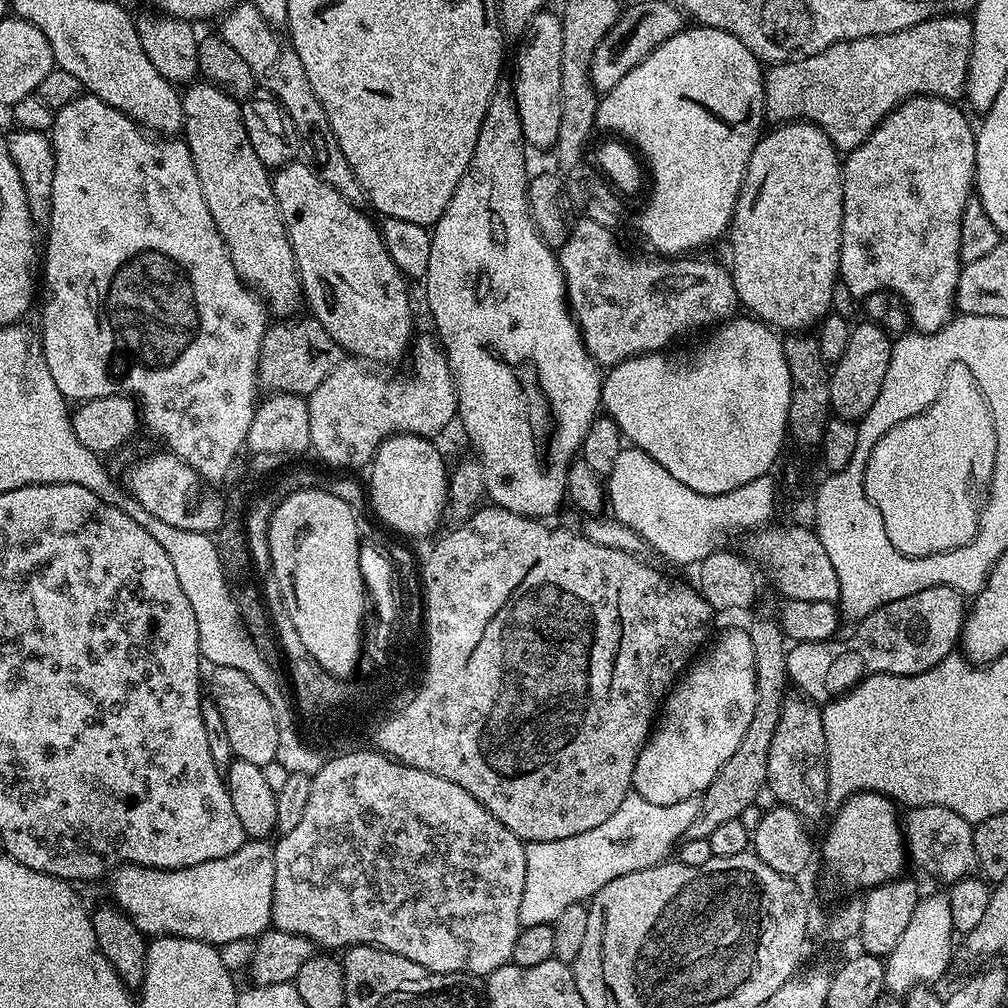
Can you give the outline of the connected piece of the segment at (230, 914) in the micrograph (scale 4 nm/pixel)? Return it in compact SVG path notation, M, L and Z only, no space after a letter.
M249 839L234 854L226 858L214 858L214 862L200 862L198 866L189 868L175 868L174 870L162 870L161 868L143 868L137 864L121 864L111 873L112 896L117 908L132 920L134 926L144 933L145 937L155 938L158 936L181 936L191 940L201 940L207 944L221 945L235 940L252 940L259 938L269 931L272 923L272 903L274 902L274 847L267 839Z

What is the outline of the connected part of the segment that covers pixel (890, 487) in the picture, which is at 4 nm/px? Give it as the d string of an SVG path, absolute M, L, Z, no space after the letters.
M953 360L951 364L947 365L944 374L944 381L941 384L939 381L938 391L935 393L931 406L925 412L919 412L917 416L911 416L903 420L901 424L896 424L877 444L872 445L872 453L864 471L864 493L866 498L878 510L878 514L882 514L886 538L890 538L892 547L897 548L903 556L933 556L939 552L965 548L976 536L976 527L980 525L981 505L978 500L976 504L976 491L979 488L981 491L992 481L994 458L996 457L996 439L994 438L994 422L990 418L990 410L986 406L986 398L978 386L974 374L962 362Z

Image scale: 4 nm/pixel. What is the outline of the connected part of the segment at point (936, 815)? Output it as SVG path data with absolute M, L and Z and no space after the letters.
M922 806L921 808L908 808L906 814L908 817L903 817L902 820L902 831L906 837L906 852L912 860L921 868L924 872L929 872L932 876L937 876L940 880L945 880L945 885L951 886L956 883L957 880L963 880L966 876L971 876L977 871L976 866L976 855L974 854L974 834L972 833L973 825L966 818L962 818L958 814L954 814L954 810L950 810L946 806Z

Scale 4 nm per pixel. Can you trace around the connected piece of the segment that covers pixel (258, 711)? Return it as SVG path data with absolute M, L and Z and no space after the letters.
M215 666L211 671L212 677L206 680L206 692L215 702L218 714L222 714L233 757L263 768L278 754L278 722L270 701L242 670L234 670L234 666Z

